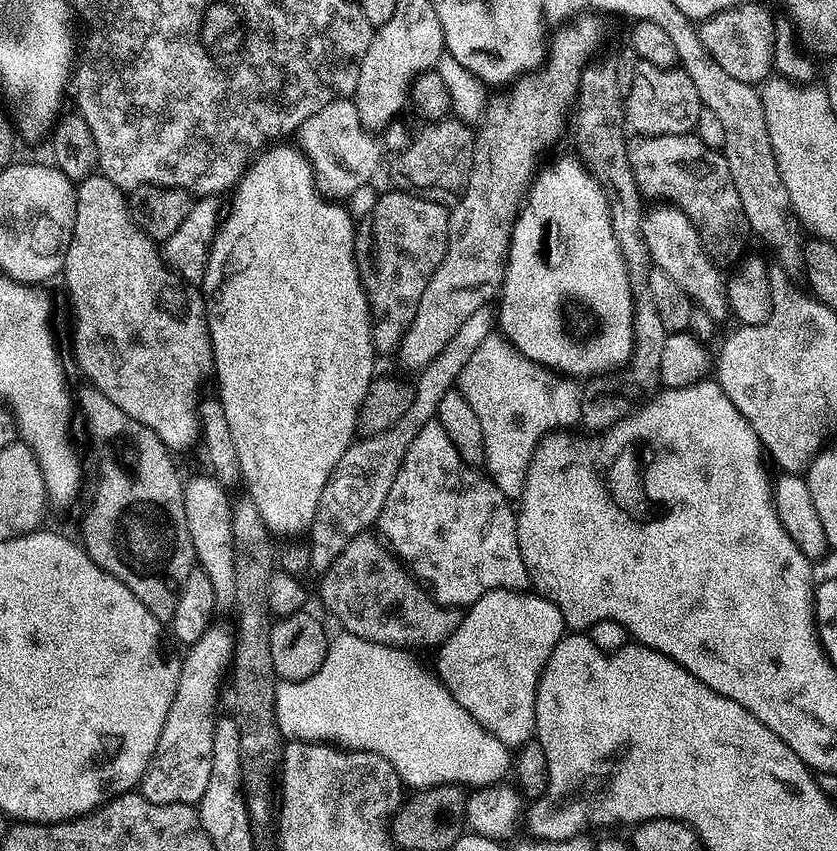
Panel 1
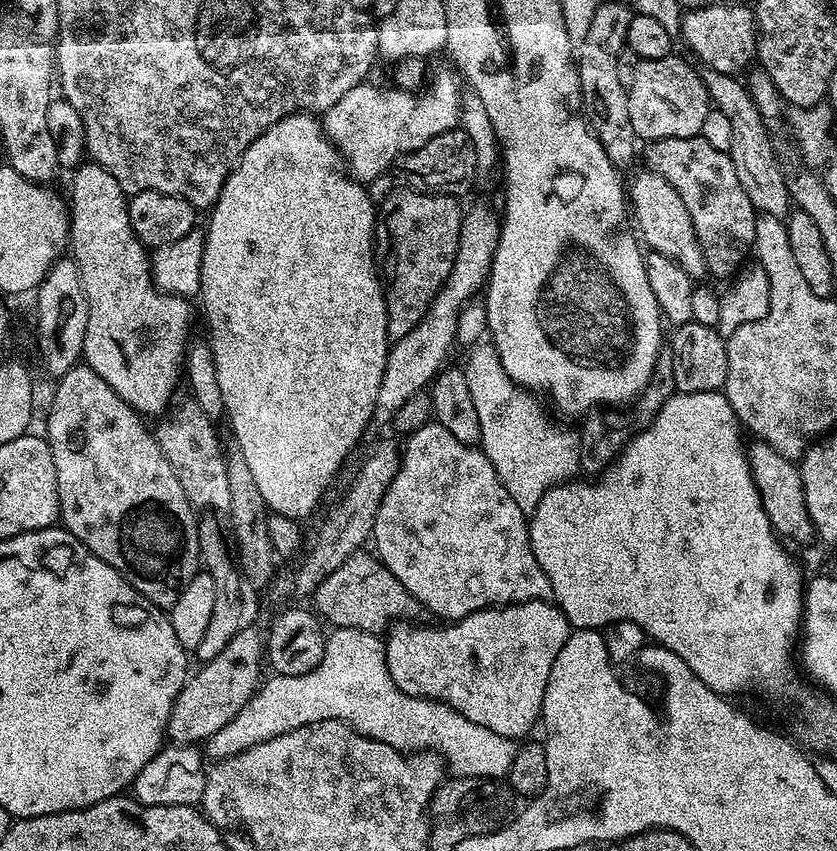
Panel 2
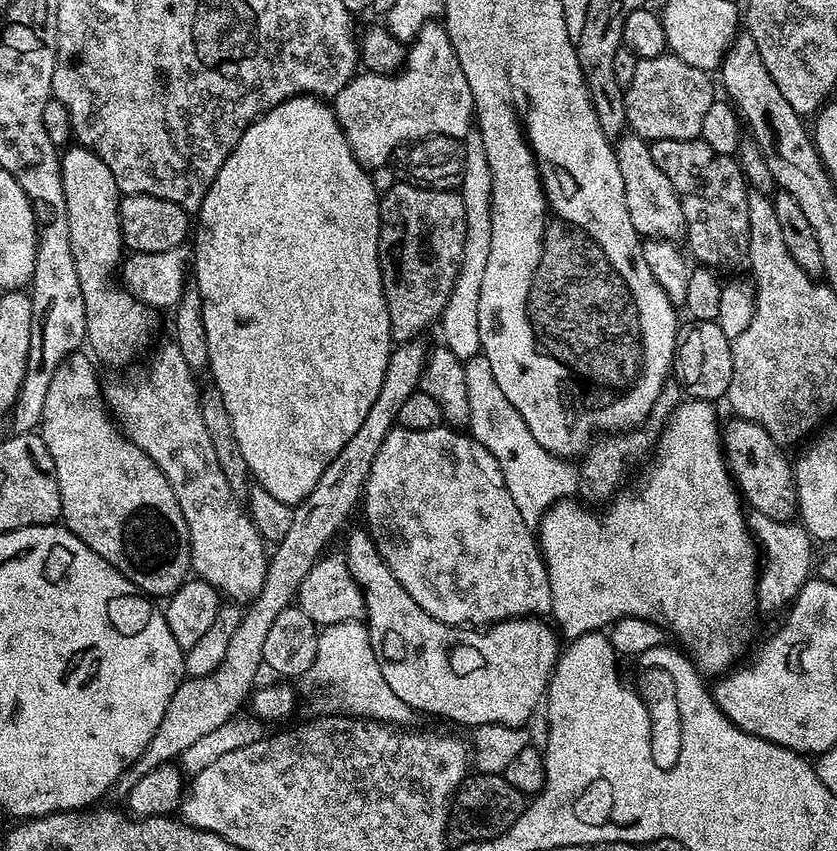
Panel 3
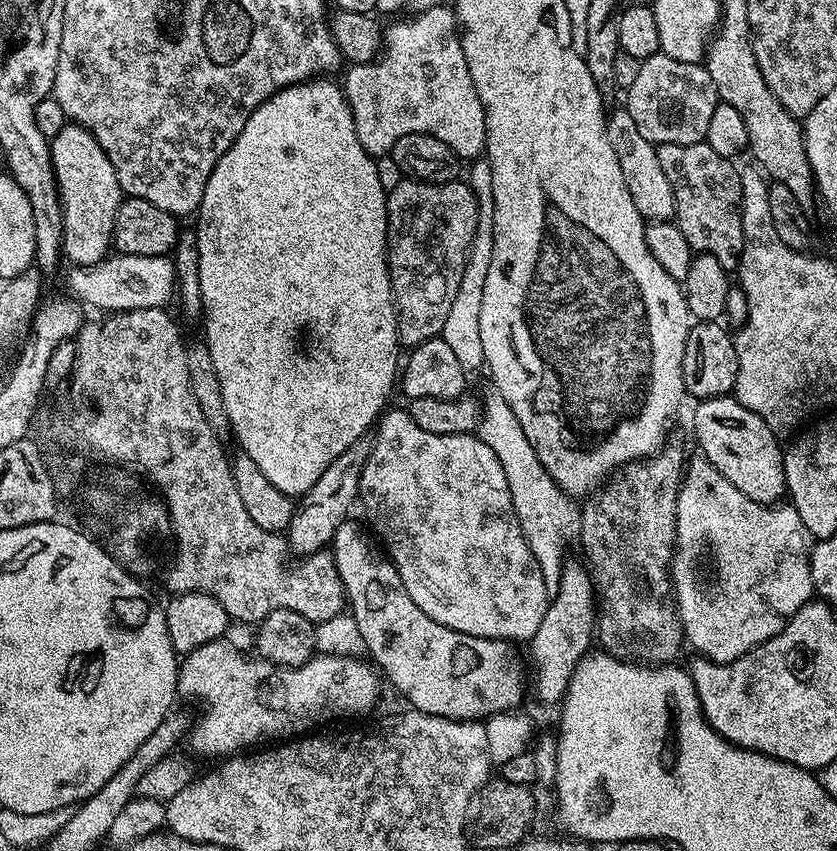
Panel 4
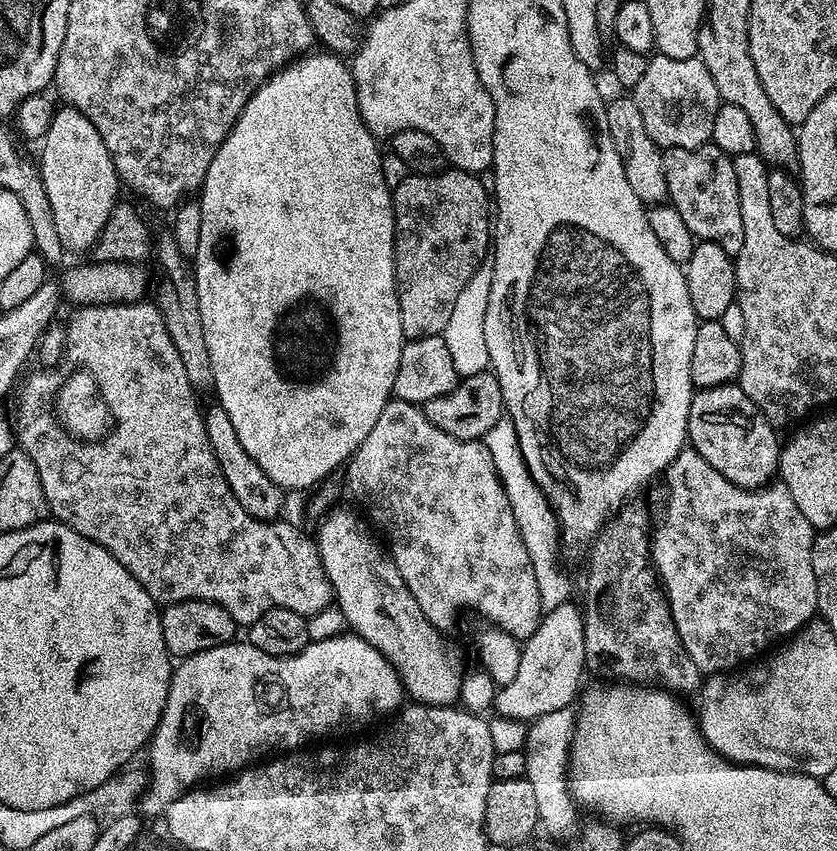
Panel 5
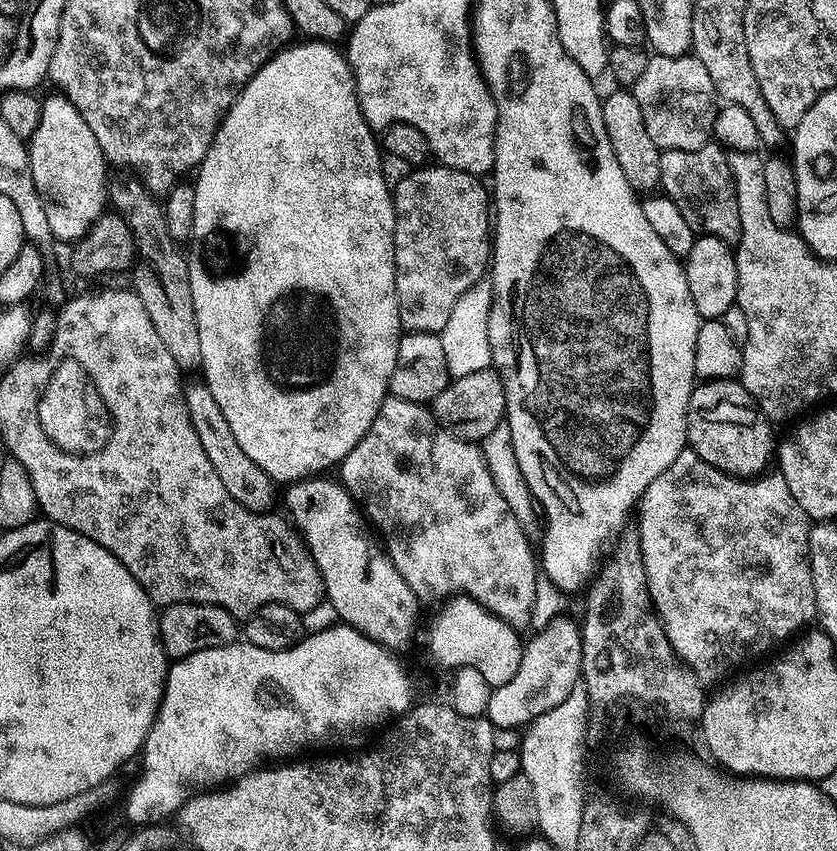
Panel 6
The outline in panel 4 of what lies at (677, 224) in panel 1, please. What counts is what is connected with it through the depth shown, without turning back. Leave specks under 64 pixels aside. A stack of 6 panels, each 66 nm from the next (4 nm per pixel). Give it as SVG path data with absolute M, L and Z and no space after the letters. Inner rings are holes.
M620 106L617 112L607 113L608 125L606 134L610 138L610 146L614 146L614 154L618 158L618 166L622 170L622 178L626 182L626 190L630 190L630 198L634 198L634 206L645 221L672 220L676 214L676 199L670 186L670 178L658 163L656 145L646 142L638 130L634 118L630 118L627 107Z

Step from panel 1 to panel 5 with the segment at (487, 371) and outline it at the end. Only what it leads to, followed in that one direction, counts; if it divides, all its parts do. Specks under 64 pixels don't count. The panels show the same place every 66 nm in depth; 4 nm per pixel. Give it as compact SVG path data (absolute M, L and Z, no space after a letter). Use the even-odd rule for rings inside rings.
M501 418L483 436L482 443L484 449L488 451L490 458L494 462L494 470L500 475L500 481L506 490L506 498L510 502L510 510L514 510L514 522L518 526L518 530L522 534L522 542L526 546L526 554L530 554L530 562L534 566L534 578L538 582L538 598L540 599L541 609L544 612L549 612L558 606L569 603L568 584L564 581L563 574L560 573L559 562L556 561L556 555L559 554L560 548L562 549L560 523L556 521L556 514L552 511L552 507L548 505L544 491L534 482L534 478L522 458L522 450L518 446L518 436L514 430L514 422L507 418Z

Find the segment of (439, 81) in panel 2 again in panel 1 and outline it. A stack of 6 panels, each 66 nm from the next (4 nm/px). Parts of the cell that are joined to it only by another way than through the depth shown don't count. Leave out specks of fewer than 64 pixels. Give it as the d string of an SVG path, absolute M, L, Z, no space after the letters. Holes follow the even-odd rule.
M355 99L335 100L330 102L330 106L322 106L318 114L310 114L310 118L302 122L298 129L299 136L299 143L305 149L312 148L312 169L319 187L329 197L344 198L340 196L358 191L380 168L380 144L362 122Z

